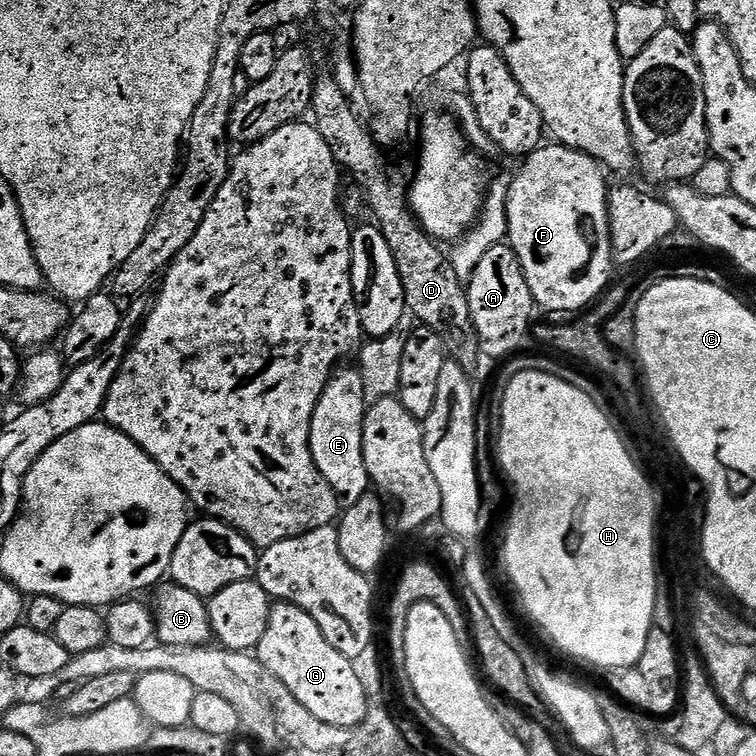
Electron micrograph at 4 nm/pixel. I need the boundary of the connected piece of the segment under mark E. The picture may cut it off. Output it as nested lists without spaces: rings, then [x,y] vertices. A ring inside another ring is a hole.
[[[341,367],[328,381],[318,398],[318,406],[310,422],[310,454],[314,458],[314,466],[326,478],[326,482],[334,490],[337,501],[344,508],[354,506],[364,496],[369,495],[370,488],[364,484],[366,458],[362,450],[362,434],[364,433],[364,387],[360,384],[360,369]]]

